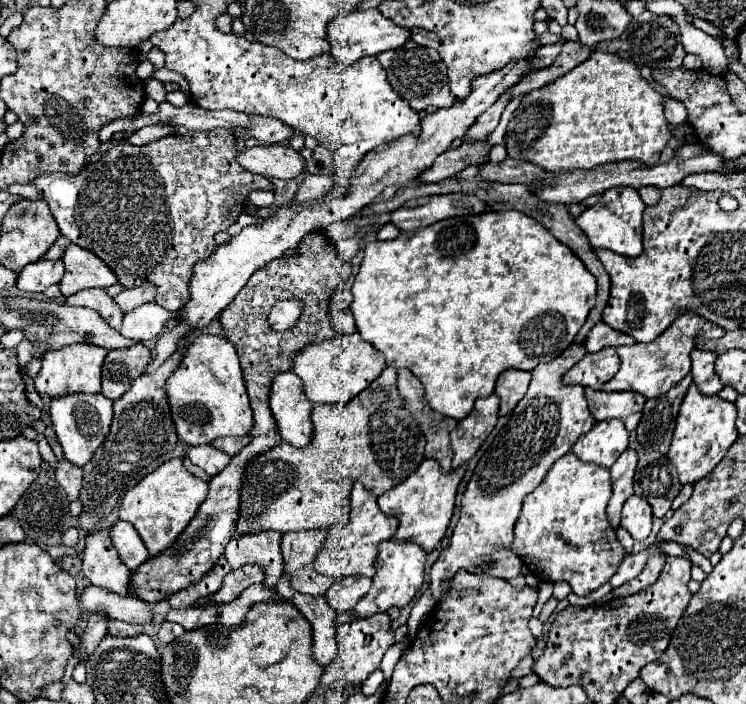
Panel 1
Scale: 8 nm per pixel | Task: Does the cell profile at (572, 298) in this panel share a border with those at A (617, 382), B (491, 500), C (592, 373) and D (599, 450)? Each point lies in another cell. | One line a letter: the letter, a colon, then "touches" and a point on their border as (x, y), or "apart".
A: apart
B: touches (553, 358)
C: apart
D: apart

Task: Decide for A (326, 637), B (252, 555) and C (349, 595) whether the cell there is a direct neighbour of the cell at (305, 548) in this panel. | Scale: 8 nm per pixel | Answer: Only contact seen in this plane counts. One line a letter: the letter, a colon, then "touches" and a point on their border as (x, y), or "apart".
A: touches (299, 590)
B: touches (281, 553)
C: touches (328, 587)

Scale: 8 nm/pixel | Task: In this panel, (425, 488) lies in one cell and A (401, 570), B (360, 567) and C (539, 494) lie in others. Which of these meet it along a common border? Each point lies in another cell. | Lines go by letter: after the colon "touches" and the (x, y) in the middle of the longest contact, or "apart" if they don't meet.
A: touches (412, 541)
B: touches (388, 514)
C: apart

